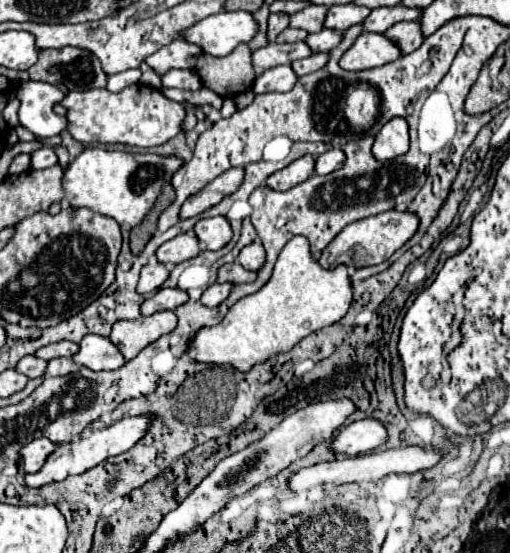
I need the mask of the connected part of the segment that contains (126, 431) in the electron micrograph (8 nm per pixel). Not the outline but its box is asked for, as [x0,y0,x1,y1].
[25,414,153,488]

